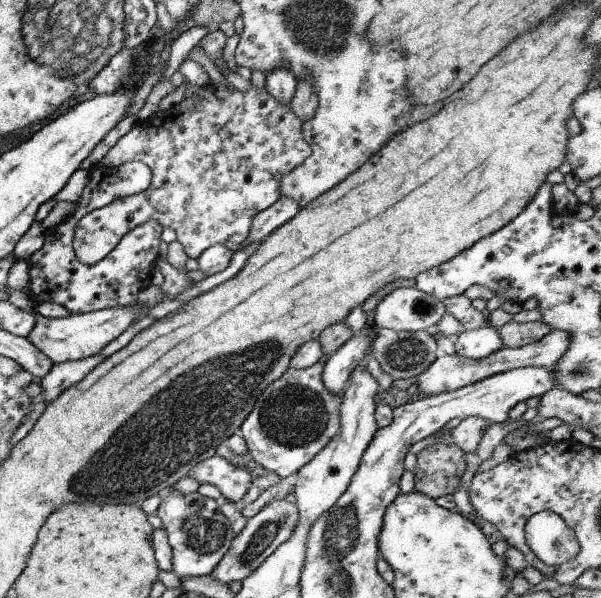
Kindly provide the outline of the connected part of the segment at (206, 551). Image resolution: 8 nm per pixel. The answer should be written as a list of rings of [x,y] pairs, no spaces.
[[[169,490],[169,493],[155,510],[154,515],[159,517],[162,530],[165,530],[170,547],[171,571],[177,579],[185,576],[208,576],[215,569],[221,556],[229,550],[231,540],[234,538],[233,530],[225,516],[219,512],[219,500],[203,497],[197,492],[181,494]]]

